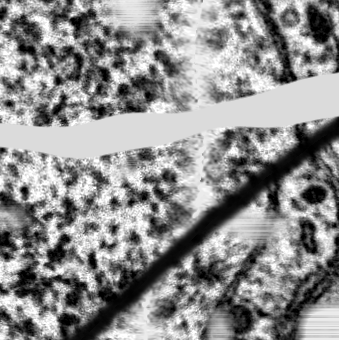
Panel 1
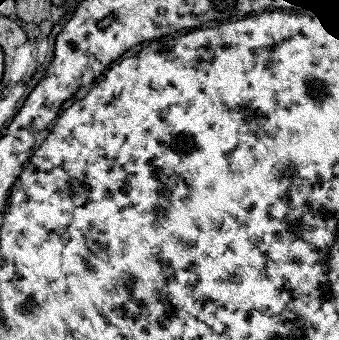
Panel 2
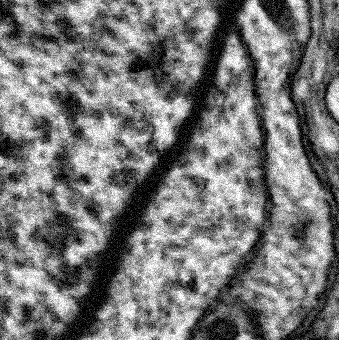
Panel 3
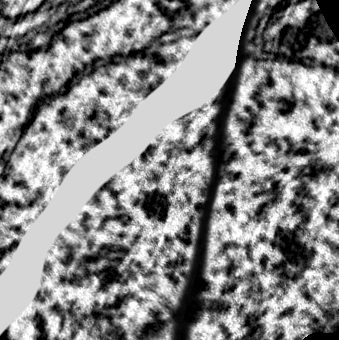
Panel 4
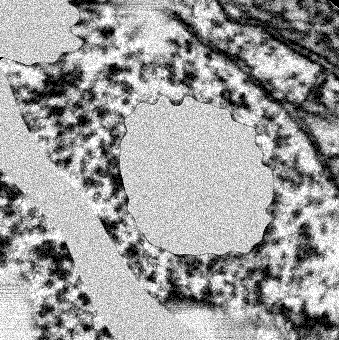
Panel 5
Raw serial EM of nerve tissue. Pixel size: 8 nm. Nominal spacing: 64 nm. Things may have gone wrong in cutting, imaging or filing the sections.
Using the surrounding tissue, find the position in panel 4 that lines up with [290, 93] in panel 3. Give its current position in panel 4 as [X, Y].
[46, 46]

